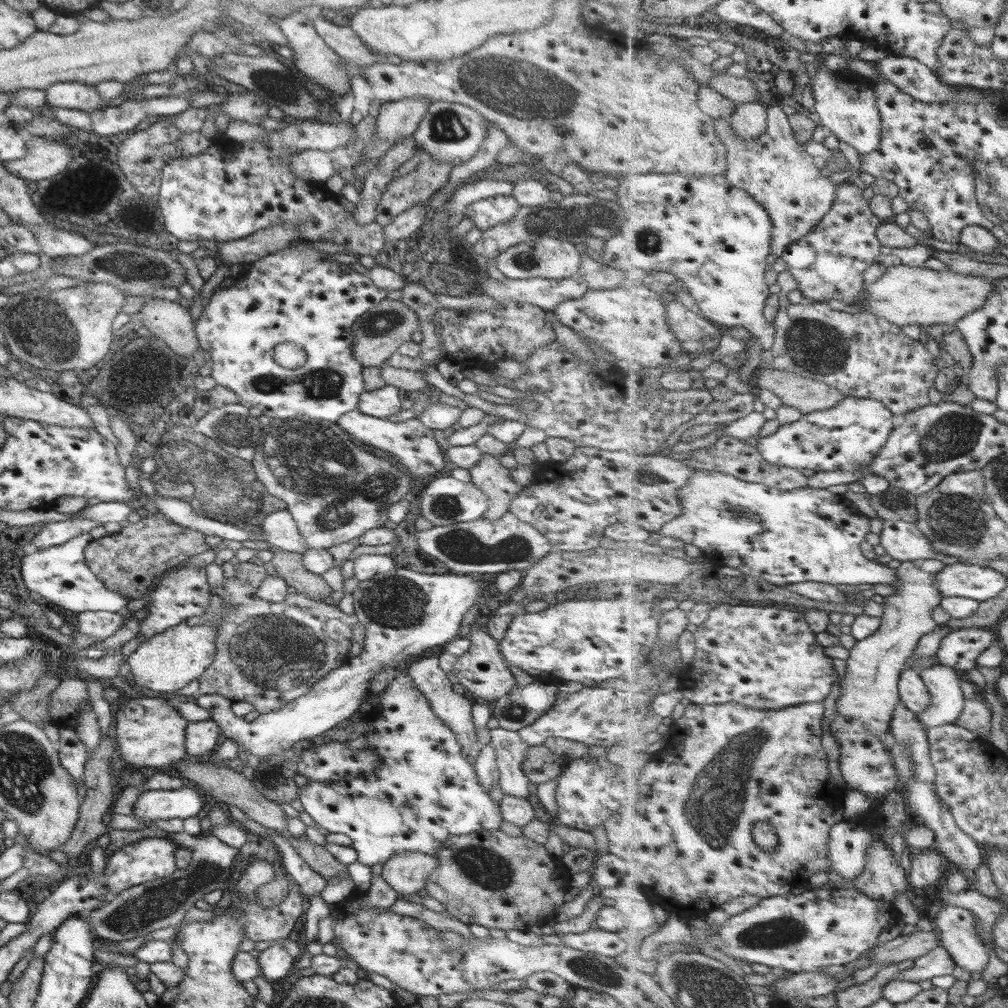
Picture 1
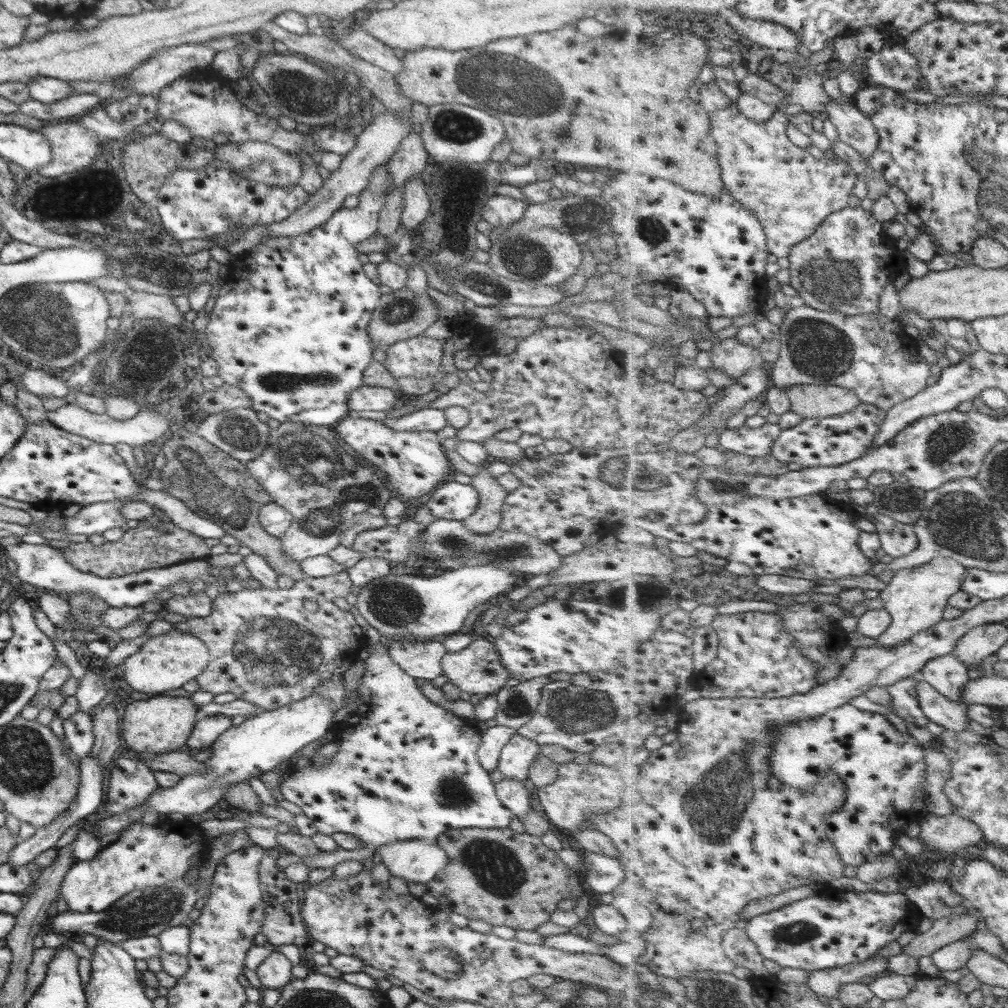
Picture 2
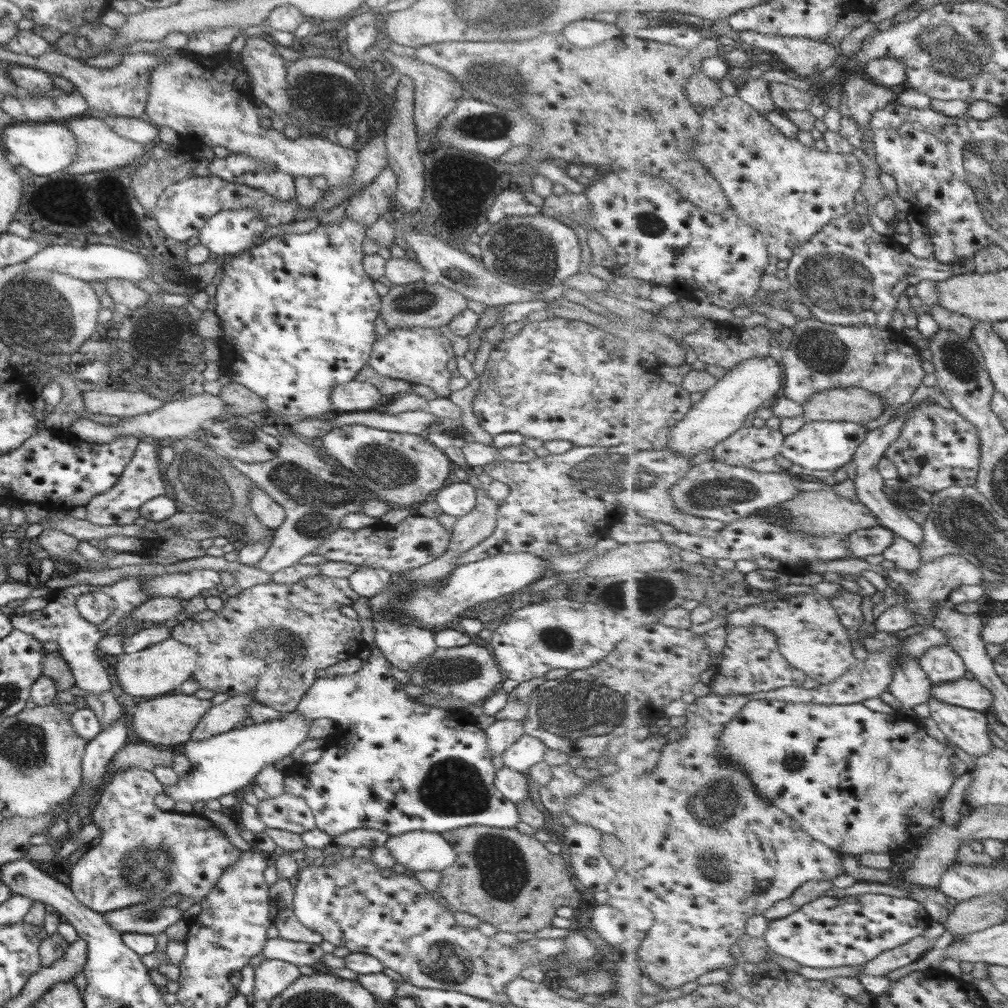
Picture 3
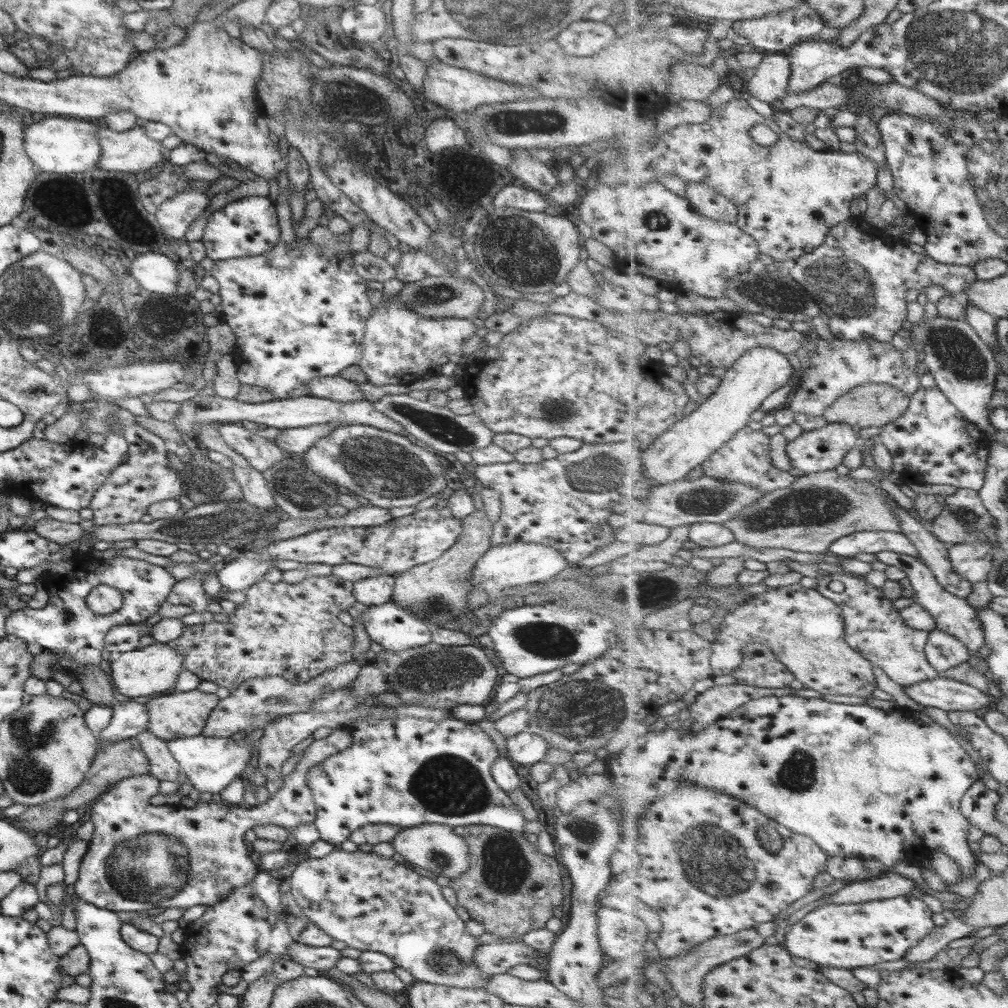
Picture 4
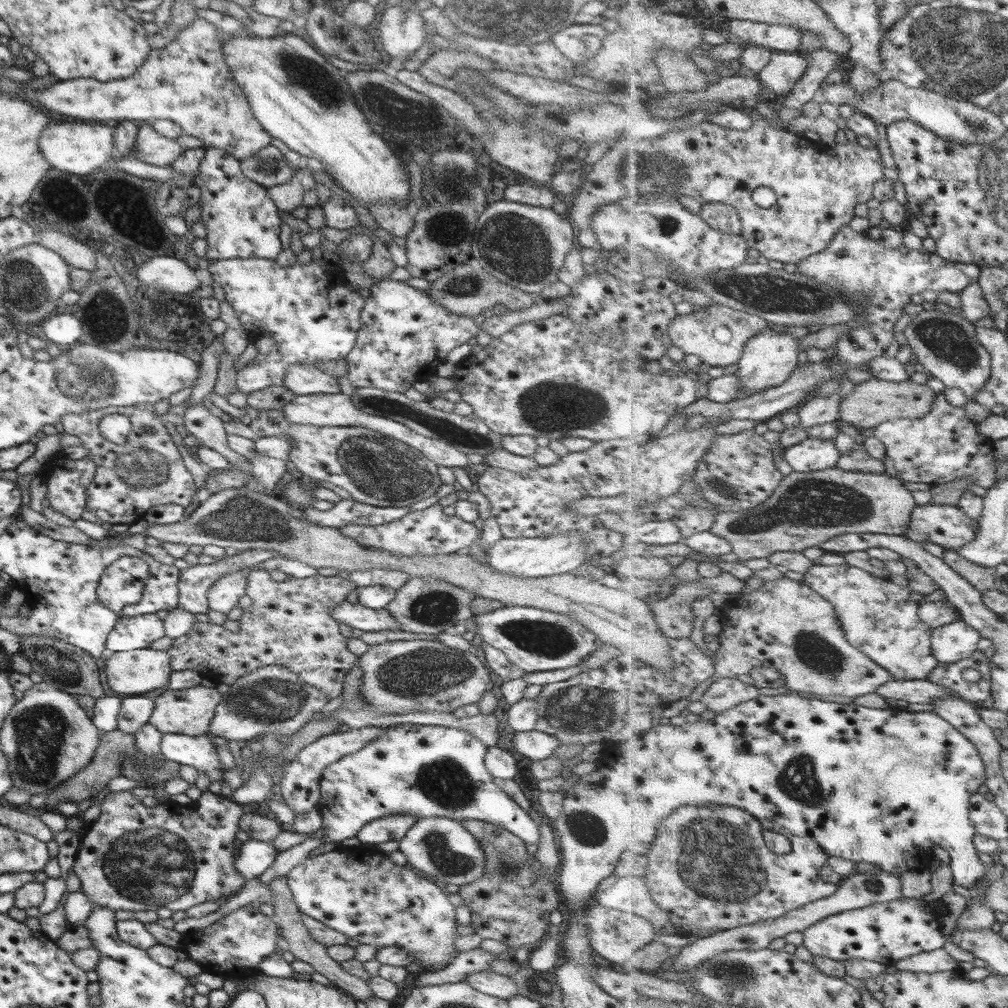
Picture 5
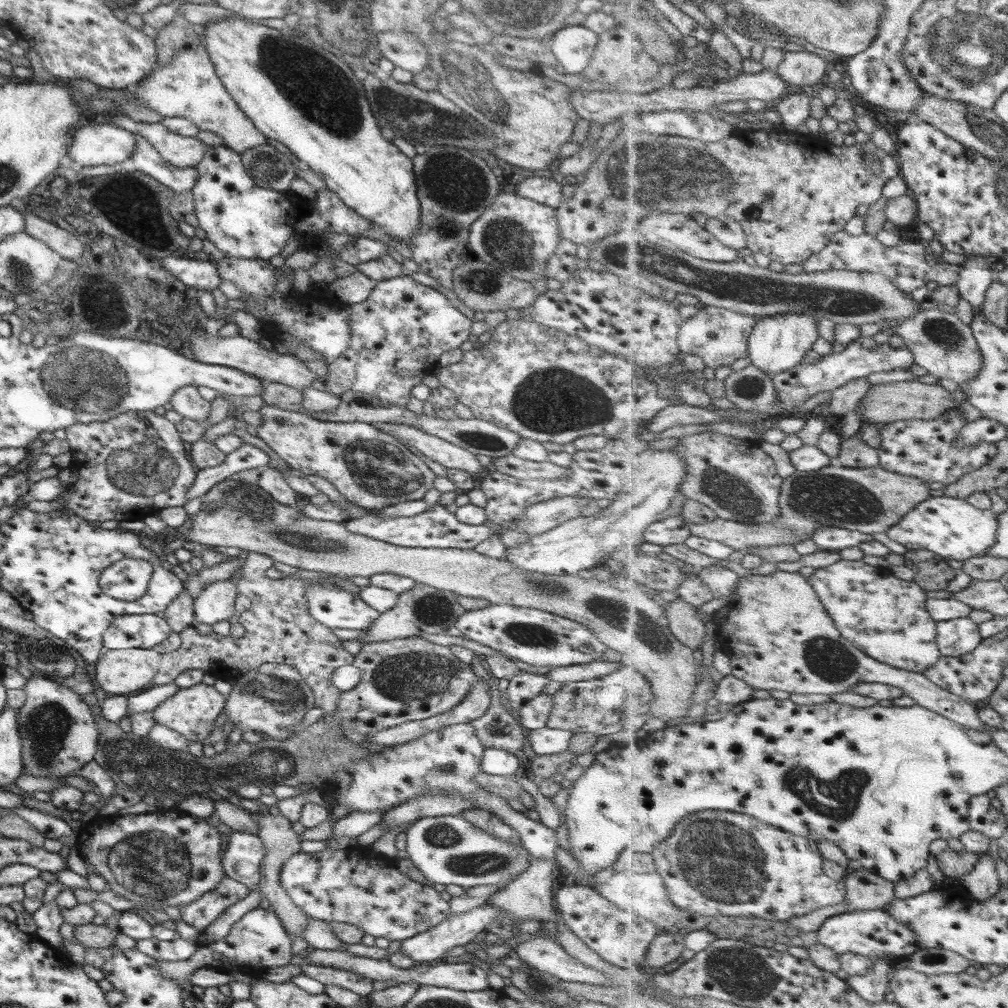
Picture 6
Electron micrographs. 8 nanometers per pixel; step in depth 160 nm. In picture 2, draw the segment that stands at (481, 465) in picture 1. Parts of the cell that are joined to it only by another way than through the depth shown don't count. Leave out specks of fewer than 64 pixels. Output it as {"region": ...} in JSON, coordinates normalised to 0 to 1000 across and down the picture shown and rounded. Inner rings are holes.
{"region":[[[478,464],[467,473],[466,482],[472,486],[474,497],[470,509],[456,519],[469,530],[485,530],[494,524],[496,506],[504,489]]]}

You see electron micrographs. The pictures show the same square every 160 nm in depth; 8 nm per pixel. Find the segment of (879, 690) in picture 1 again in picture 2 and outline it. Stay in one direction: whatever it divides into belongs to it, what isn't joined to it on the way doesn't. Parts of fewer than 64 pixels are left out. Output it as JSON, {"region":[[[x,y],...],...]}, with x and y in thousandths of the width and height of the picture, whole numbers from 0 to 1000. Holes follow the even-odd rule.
{"region":[[[937,552],[930,553],[916,562],[897,563],[888,567],[880,583],[872,587],[886,617],[878,629],[870,634],[868,640],[878,643],[889,642],[910,628],[921,626],[932,619],[937,614],[937,605],[941,600],[941,594],[956,582],[958,569],[960,563],[953,560],[953,557]]]}

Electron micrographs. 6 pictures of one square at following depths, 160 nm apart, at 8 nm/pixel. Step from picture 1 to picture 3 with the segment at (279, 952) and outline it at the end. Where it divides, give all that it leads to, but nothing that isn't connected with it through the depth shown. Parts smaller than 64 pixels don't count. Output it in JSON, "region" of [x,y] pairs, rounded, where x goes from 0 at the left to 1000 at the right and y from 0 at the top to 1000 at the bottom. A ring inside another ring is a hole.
{"region":[[[261,951],[252,960],[252,975],[247,986],[248,993],[265,992],[281,984],[296,968],[294,958],[279,952]]]}

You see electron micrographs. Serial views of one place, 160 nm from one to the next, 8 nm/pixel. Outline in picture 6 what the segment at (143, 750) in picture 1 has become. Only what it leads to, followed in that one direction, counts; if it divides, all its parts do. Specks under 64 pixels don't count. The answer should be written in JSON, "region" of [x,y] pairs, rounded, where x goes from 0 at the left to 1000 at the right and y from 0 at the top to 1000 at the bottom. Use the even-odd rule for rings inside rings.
{"region":[[[195,679],[188,683],[181,683],[176,685],[164,696],[160,696],[152,705],[151,710],[153,717],[160,718],[176,726],[182,730],[184,735],[191,735],[201,738],[203,732],[208,730],[212,724],[211,718],[215,709],[221,703],[224,692],[216,688],[211,681],[204,681],[203,679]]]}

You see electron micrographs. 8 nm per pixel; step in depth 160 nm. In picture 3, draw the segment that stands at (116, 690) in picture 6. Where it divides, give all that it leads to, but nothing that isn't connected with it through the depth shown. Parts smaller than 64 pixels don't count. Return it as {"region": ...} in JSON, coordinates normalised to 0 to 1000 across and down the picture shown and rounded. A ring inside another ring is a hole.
{"region":[[[168,632],[139,646],[121,648],[112,655],[114,677],[128,690],[146,690],[150,693],[160,688],[166,689],[166,687],[178,683],[184,675],[190,672],[195,652],[196,649],[190,641],[184,641]]]}

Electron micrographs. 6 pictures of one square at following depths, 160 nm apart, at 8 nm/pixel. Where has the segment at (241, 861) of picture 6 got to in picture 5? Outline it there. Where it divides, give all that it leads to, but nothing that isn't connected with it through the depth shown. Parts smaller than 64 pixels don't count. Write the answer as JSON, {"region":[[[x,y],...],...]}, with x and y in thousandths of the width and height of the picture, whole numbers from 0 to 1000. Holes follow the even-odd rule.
{"region":[[[246,832],[239,836],[231,859],[242,873],[255,871],[272,854],[275,844],[267,835]]]}

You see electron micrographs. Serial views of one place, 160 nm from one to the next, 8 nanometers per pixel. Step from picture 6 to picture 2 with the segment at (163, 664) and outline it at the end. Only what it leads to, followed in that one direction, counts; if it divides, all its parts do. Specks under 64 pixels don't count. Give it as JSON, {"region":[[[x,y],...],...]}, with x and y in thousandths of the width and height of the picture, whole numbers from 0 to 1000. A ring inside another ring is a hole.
{"region":[[[341,564],[330,571],[301,572],[293,576],[289,583],[257,582],[251,585],[242,583],[232,588],[223,586],[210,595],[205,611],[172,618],[172,624],[192,631],[205,643],[206,659],[192,674],[196,683],[210,690],[227,687],[233,693],[247,696],[261,705],[277,703],[308,690],[318,677],[346,664],[354,655],[355,647],[364,640],[361,627],[348,608],[330,599],[330,593],[341,593],[346,589],[348,580]]]}

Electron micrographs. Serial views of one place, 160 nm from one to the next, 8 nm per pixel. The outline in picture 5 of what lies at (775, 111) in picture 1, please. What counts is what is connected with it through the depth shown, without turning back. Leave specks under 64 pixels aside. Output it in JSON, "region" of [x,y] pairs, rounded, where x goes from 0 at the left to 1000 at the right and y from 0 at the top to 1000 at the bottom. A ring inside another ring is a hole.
{"region":[[[749,107],[739,110],[747,121],[743,128],[729,129],[697,120],[654,136],[652,149],[676,161],[682,169],[682,175],[674,179],[674,192],[694,202],[709,200],[729,205],[736,219],[736,234],[745,247],[750,247],[761,258],[792,264],[803,254],[822,246],[830,230],[848,216],[848,204],[861,202],[866,197],[868,183],[878,173],[874,151],[850,140],[828,145],[816,139],[805,140],[795,133],[763,124]],[[757,185],[767,187],[771,192],[771,202],[763,207],[753,206],[747,199],[749,188]]]}

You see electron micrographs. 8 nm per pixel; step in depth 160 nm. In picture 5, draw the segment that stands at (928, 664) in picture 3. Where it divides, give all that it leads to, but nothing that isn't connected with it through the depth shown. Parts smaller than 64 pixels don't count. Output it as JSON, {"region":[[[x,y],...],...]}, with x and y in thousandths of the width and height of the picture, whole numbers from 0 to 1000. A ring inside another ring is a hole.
{"region":[[[955,614],[926,624],[925,644],[934,659],[963,653],[974,629]]]}

